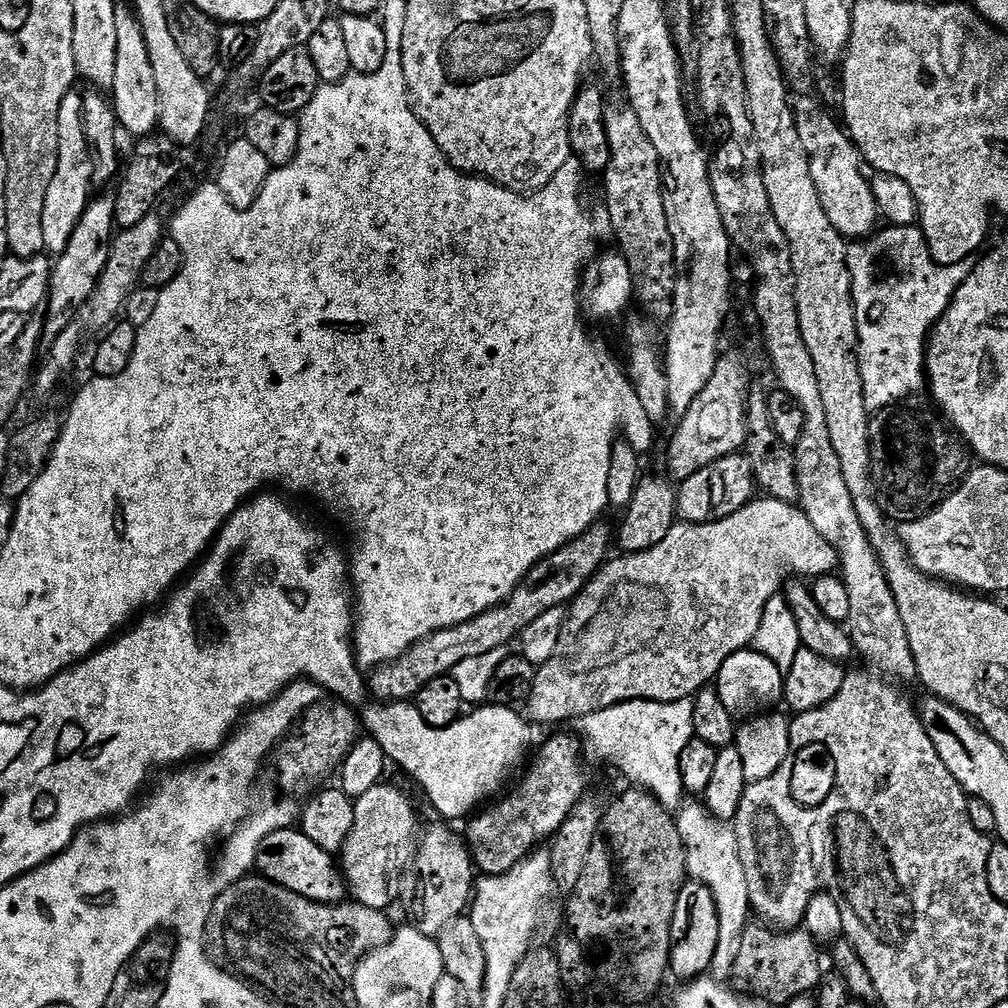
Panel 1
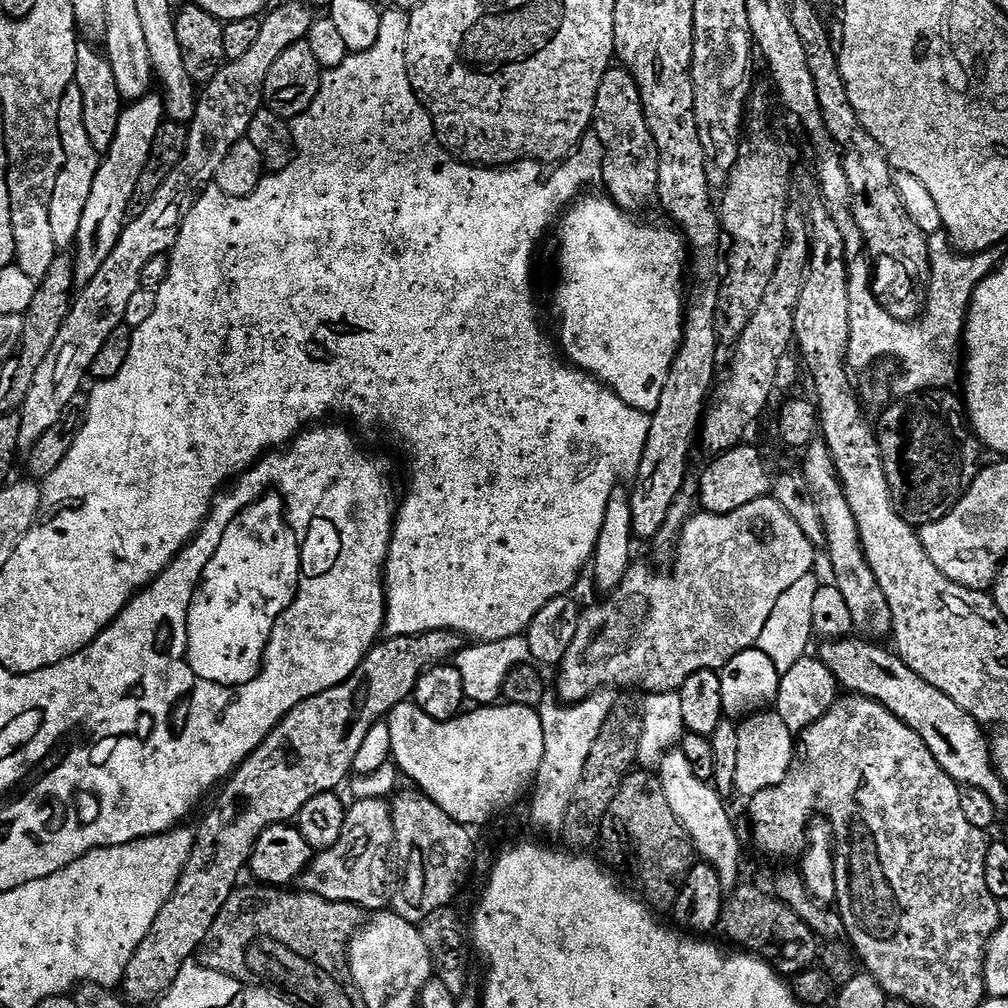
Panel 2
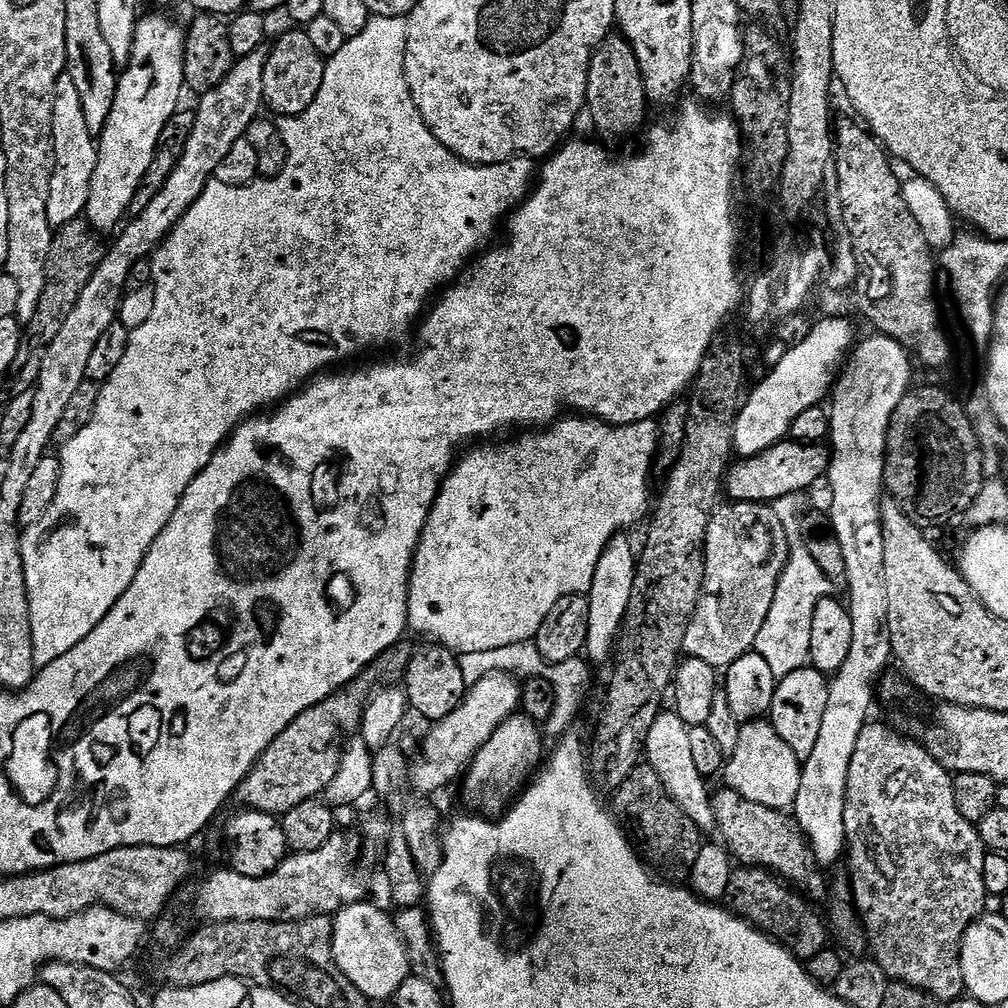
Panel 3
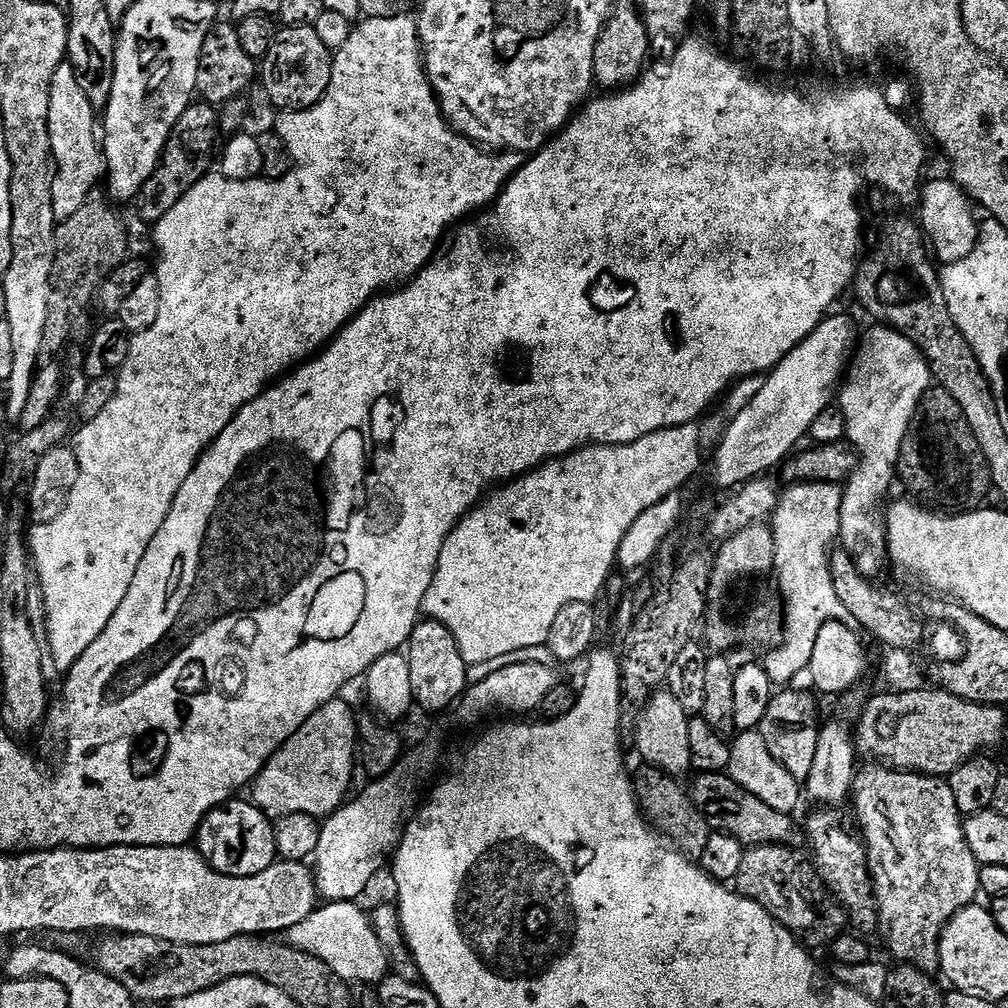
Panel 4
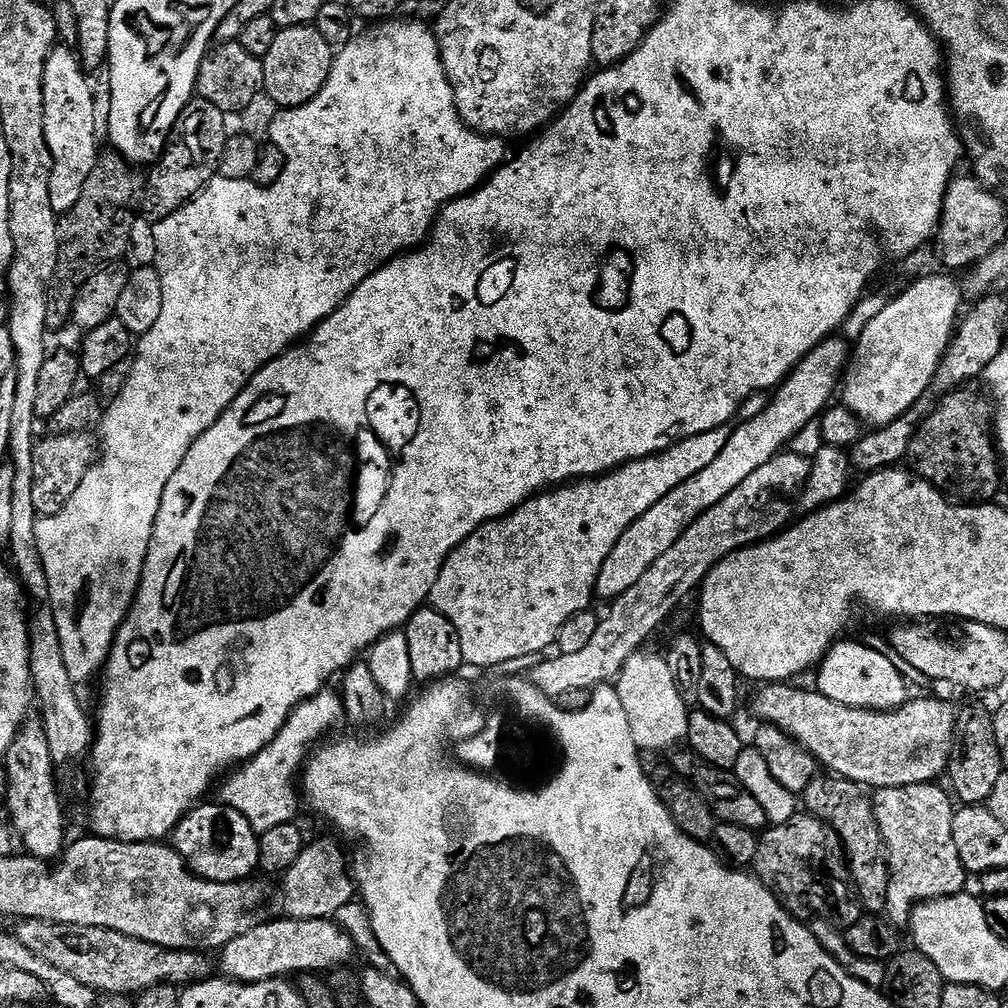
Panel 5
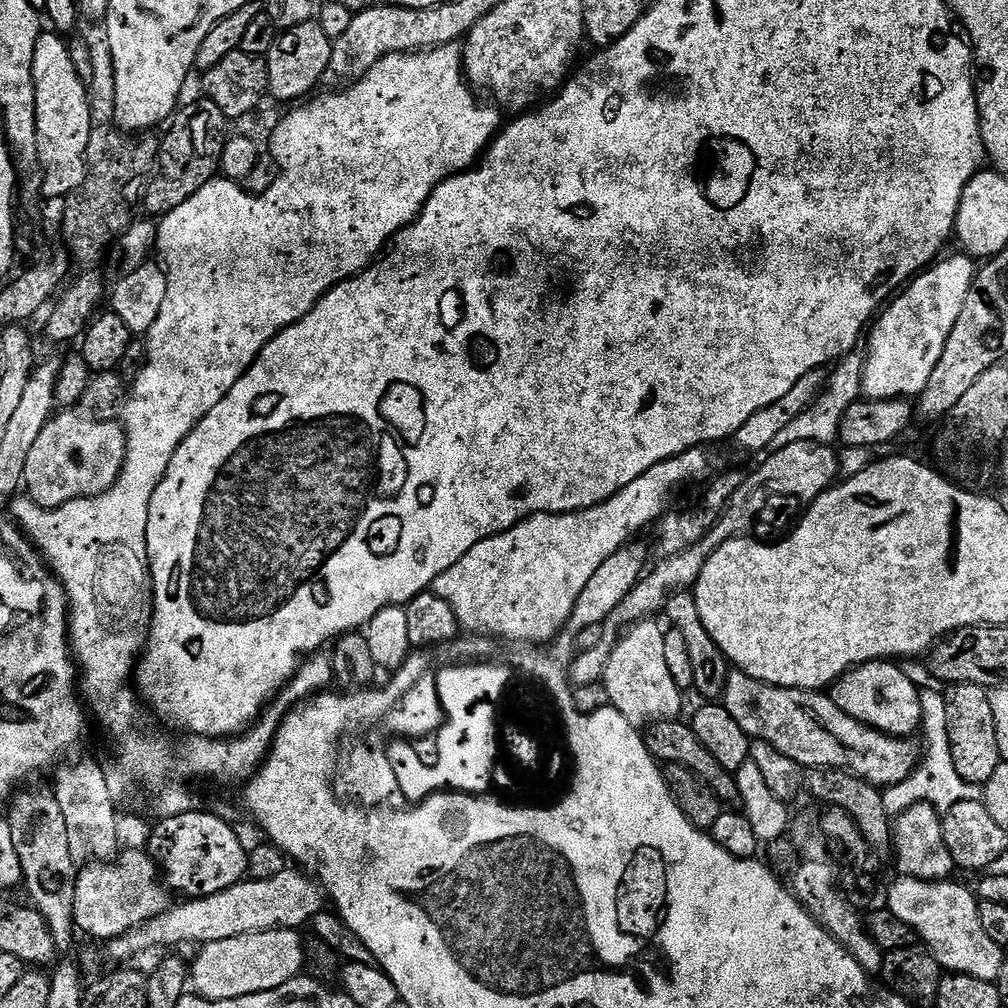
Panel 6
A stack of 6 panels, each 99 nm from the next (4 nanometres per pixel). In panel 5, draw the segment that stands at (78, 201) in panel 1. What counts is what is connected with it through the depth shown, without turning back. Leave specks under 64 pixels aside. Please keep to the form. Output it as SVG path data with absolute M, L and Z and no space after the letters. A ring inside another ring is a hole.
M71 47L53 48L46 58L44 71L44 125L46 142L52 155L50 174L50 206L58 214L69 212L82 195L82 186L94 170L98 149L96 149L96 100L88 85L86 69L80 63L79 55Z

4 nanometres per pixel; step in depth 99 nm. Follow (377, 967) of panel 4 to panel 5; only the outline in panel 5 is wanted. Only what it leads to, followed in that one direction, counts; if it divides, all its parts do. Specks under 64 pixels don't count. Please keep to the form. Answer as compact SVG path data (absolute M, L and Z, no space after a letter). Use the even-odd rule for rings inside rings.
M279 919L269 924L257 923L228 943L219 953L219 971L221 968L224 971L221 973L233 982L257 984L263 980L291 977L291 972L324 974L337 965L347 965L351 961L354 953L352 939L331 919Z

